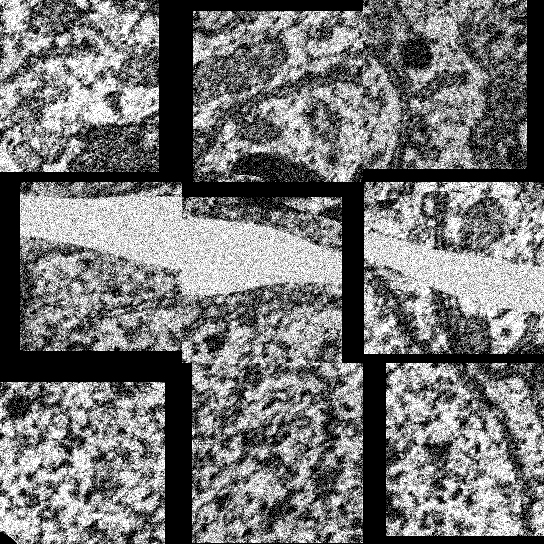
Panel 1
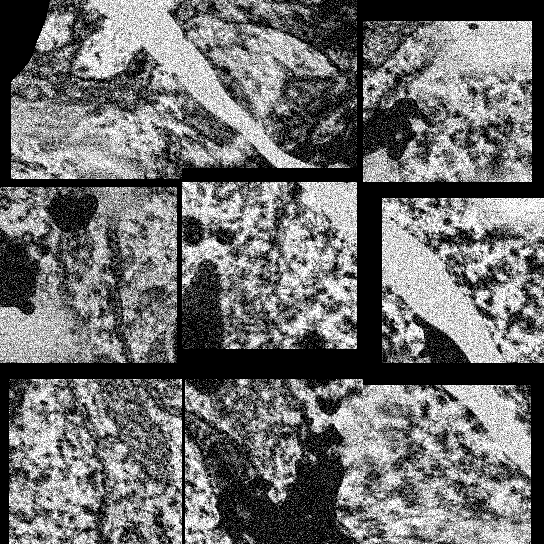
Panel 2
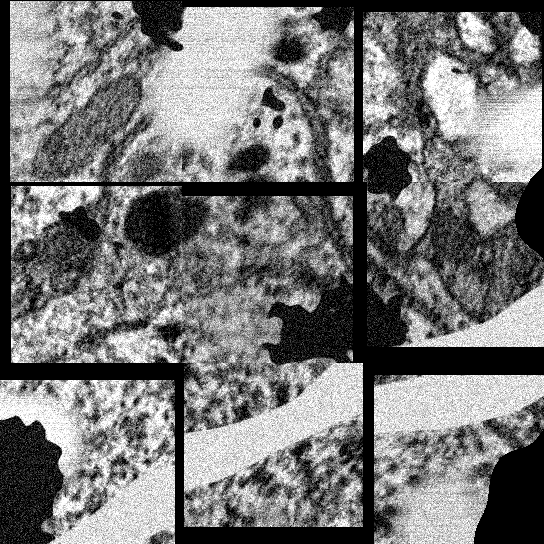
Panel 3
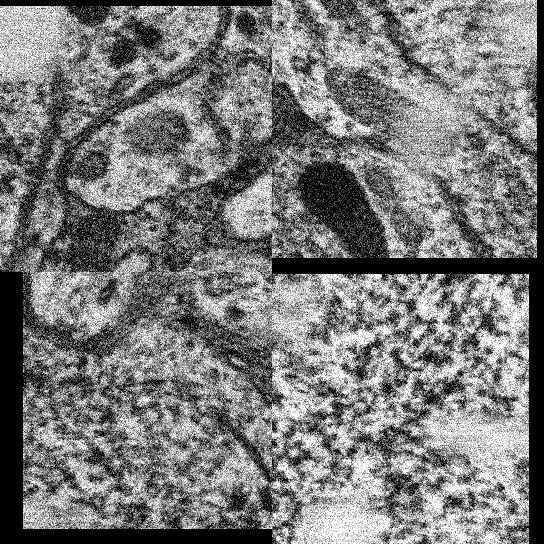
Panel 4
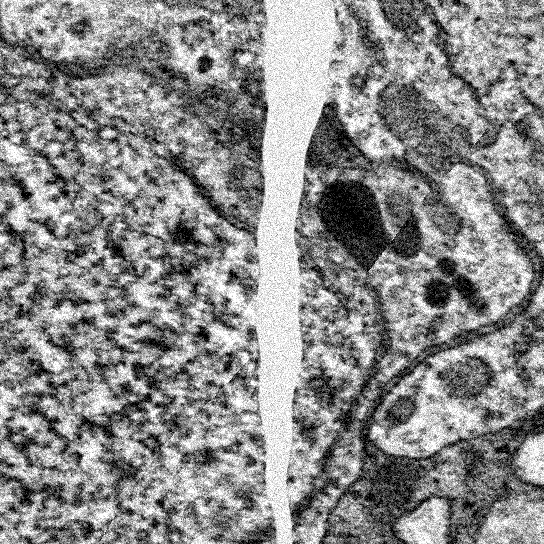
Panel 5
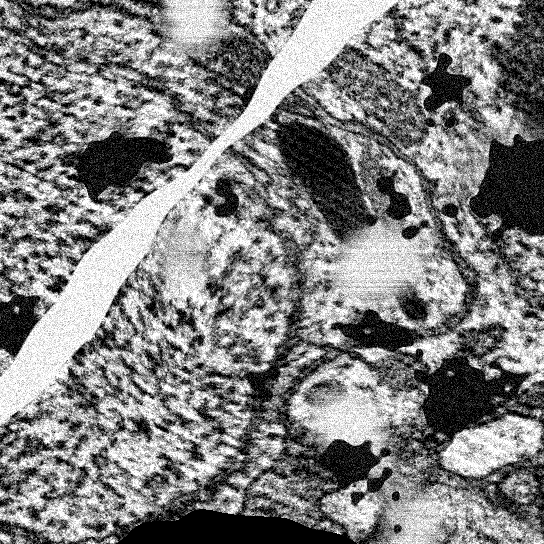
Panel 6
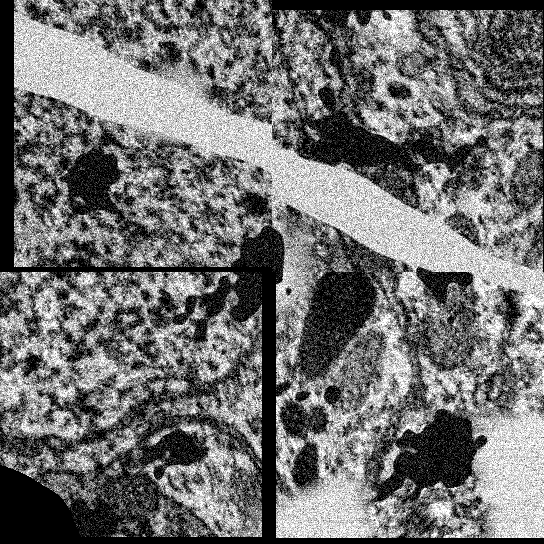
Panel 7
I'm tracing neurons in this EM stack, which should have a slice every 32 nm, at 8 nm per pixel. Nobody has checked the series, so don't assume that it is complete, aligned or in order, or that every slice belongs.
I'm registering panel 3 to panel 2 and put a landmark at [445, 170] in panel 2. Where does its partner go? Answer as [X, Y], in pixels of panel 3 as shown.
[383, 464]

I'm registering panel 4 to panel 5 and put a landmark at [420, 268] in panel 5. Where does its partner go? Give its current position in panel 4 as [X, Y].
[105, 33]

